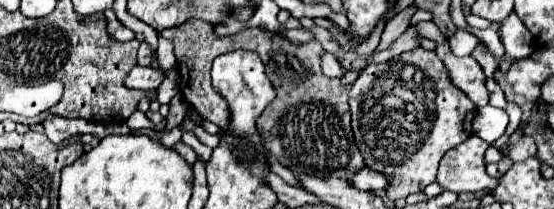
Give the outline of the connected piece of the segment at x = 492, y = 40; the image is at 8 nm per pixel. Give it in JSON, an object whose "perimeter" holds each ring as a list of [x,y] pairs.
{"perimeter":[[[498,25],[497,28],[490,26],[487,29],[472,28],[468,30],[470,33],[473,33],[478,37],[480,42],[484,42],[488,49],[492,52],[498,64],[504,59],[504,47],[501,43],[498,34]]]}

